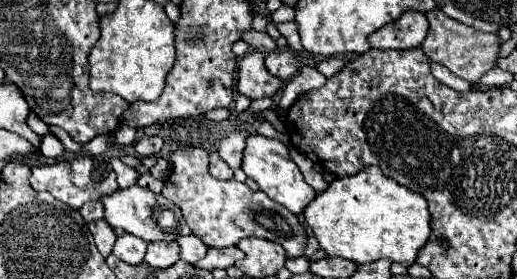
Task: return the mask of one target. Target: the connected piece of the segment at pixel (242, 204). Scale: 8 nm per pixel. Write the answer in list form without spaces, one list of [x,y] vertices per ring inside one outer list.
[[[178,148],[170,156],[172,172],[164,182],[162,196],[172,200],[190,226],[210,248],[236,246],[246,236],[258,236],[282,244],[288,258],[304,256],[308,234],[298,216],[282,204],[270,200],[264,192],[254,192],[236,180],[216,180],[208,174],[209,153],[204,148]]]

